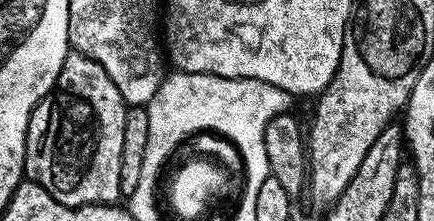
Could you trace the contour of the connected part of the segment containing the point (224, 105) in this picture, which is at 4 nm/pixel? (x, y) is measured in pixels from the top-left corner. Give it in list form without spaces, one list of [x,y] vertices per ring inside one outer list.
[[[169,71],[162,86],[158,86],[158,94],[154,94],[146,106],[150,118],[150,138],[146,141],[142,178],[161,179],[160,160],[168,156],[168,148],[172,148],[172,144],[176,144],[176,140],[180,140],[188,128],[208,128],[208,124],[212,124],[212,128],[224,128],[224,132],[232,132],[232,128],[244,128],[244,132],[236,132],[236,136],[240,136],[240,140],[252,140],[252,136],[263,135],[261,132],[248,132],[248,128],[266,128],[270,118],[285,115],[289,111],[288,103],[288,93],[278,86],[270,86],[270,82]]]

